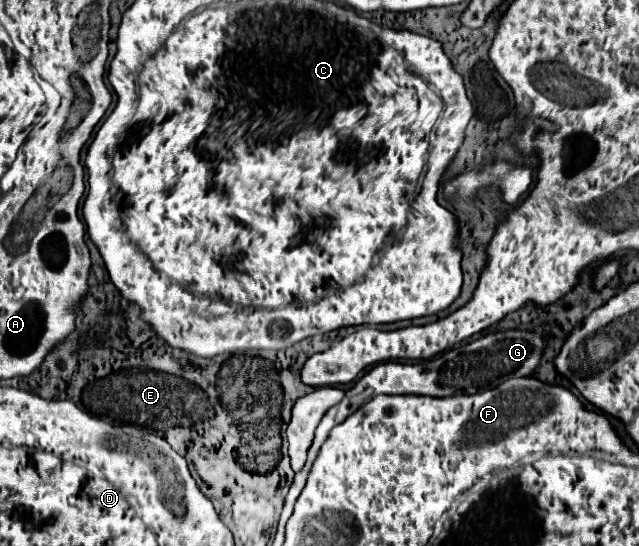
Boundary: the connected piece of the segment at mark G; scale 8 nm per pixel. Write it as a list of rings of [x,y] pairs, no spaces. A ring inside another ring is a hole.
[[[508,330],[508,332],[496,332],[496,334],[486,334],[478,340],[472,340],[468,344],[462,344],[458,348],[452,348],[444,354],[438,354],[432,360],[426,362],[416,362],[414,366],[406,364],[396,364],[396,362],[382,362],[378,366],[374,366],[370,372],[366,372],[342,398],[342,402],[338,402],[336,406],[332,406],[324,418],[320,420],[316,434],[314,434],[314,442],[308,450],[308,460],[304,464],[304,468],[294,476],[294,482],[286,494],[284,506],[294,506],[296,498],[300,496],[304,484],[306,484],[306,476],[312,468],[312,462],[322,446],[322,442],[328,438],[328,432],[344,422],[350,414],[354,414],[360,406],[364,406],[366,402],[370,402],[380,390],[394,396],[394,394],[422,394],[422,396],[434,396],[434,398],[444,398],[444,396],[454,396],[454,394],[476,394],[476,392],[486,392],[496,388],[498,384],[502,384],[508,378],[518,378],[518,376],[528,376],[532,374],[532,370],[536,370],[542,350],[544,350],[544,340],[540,334],[528,332],[528,330]]]

